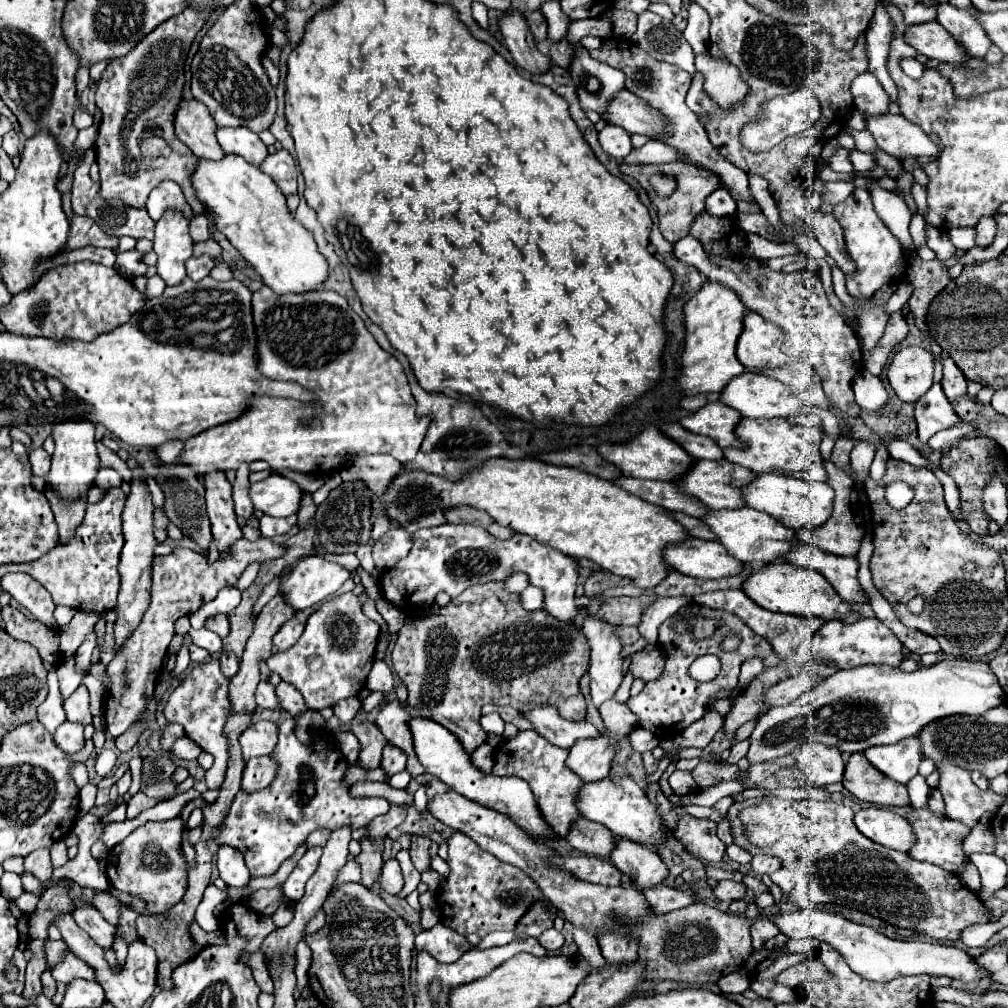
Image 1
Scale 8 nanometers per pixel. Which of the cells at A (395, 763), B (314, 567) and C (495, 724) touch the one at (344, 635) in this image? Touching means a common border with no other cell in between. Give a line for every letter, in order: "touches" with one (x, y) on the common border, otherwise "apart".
A: apart
B: touches (326, 598)
C: apart

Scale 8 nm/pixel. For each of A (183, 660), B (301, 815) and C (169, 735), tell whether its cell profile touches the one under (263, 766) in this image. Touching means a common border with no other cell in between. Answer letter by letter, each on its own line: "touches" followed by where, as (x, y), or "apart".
A: apart
B: touches (271, 780)
C: apart

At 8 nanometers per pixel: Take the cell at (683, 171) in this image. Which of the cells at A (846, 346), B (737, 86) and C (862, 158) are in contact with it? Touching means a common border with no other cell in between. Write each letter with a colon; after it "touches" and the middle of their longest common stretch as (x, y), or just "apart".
A: touches (681, 237)
B: apart
C: apart

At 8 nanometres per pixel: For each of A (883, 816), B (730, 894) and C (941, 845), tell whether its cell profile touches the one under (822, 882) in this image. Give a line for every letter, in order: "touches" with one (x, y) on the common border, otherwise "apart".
A: touches (873, 840)
B: apart
C: touches (933, 863)

